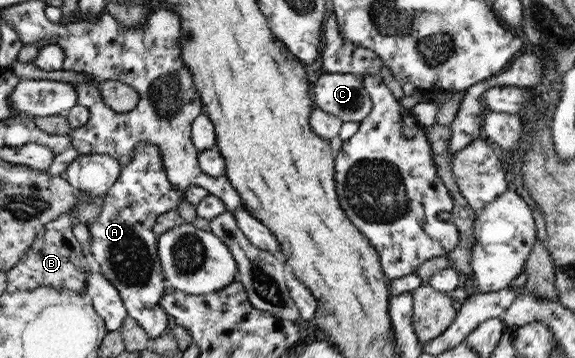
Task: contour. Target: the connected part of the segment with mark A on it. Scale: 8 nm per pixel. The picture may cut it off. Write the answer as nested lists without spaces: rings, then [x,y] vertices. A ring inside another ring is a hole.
[[[140,142],[134,148],[134,157],[125,161],[121,176],[109,192],[102,198],[103,209],[95,222],[87,224],[91,233],[91,254],[96,258],[101,272],[117,287],[122,301],[129,311],[129,316],[134,318],[139,326],[146,330],[150,338],[159,338],[169,328],[169,315],[161,305],[162,296],[166,293],[163,286],[163,272],[159,258],[157,258],[158,238],[154,225],[158,217],[168,210],[176,209],[183,195],[179,192],[168,178],[163,168],[159,149],[151,142]]]

